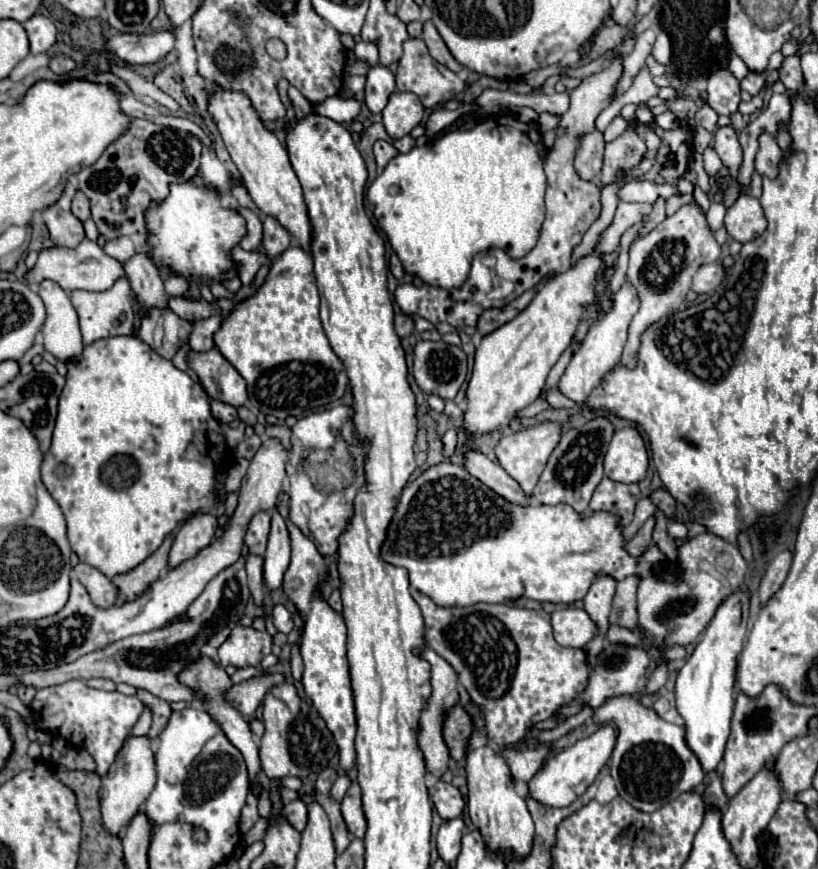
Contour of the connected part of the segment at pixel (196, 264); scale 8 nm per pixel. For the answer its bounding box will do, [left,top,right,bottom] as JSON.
[145,184,245,282]

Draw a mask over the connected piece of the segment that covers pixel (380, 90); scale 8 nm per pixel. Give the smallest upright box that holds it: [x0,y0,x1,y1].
[365,64,397,114]

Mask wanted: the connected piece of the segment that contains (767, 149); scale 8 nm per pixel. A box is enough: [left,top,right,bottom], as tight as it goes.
[755,132,781,178]

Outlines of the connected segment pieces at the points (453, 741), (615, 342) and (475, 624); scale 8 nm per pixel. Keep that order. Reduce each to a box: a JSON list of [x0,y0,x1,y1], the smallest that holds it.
[[443,704,473,762],[559,280,641,404],[411,588,593,748]]

